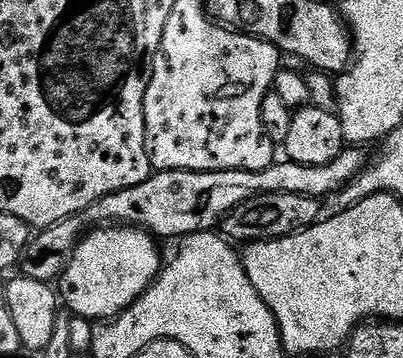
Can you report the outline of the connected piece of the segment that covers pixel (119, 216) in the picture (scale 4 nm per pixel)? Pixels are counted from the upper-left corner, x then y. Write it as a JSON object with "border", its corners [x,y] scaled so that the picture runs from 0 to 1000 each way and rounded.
{"border":[[[888,408],[851,411],[846,430],[824,441],[824,453],[804,453],[804,464],[754,464],[702,444],[697,453],[667,458],[655,475],[385,478],[365,503],[347,508],[347,520],[288,531],[288,542],[248,553],[248,564],[218,575],[166,615],[102,640],[60,698],[50,740],[52,768],[117,788],[141,785],[206,656],[256,631],[347,637],[385,665],[400,659],[449,665],[538,640],[551,606],[586,575],[615,564],[615,553],[687,536],[782,553],[831,547],[908,472],[913,436],[898,425],[906,422]]]}

